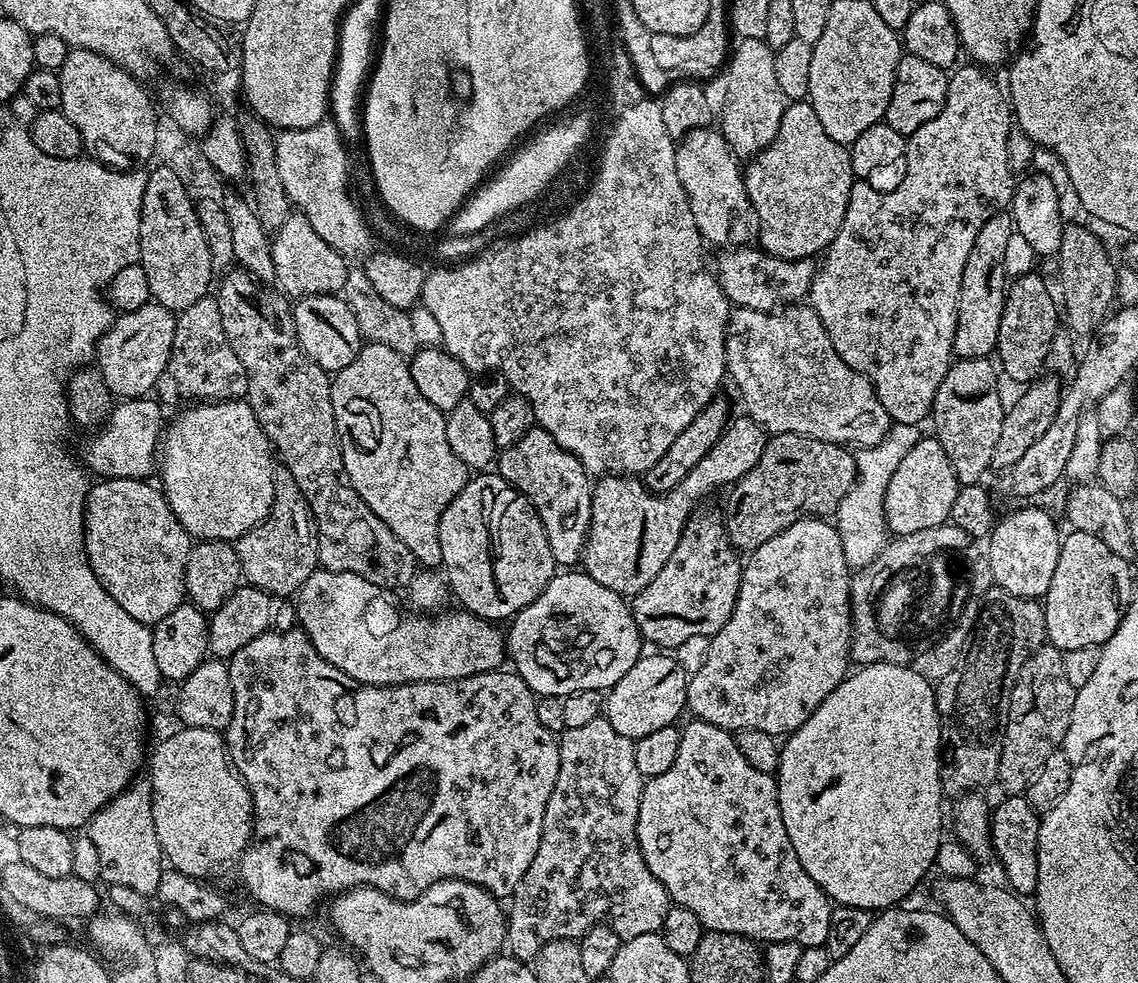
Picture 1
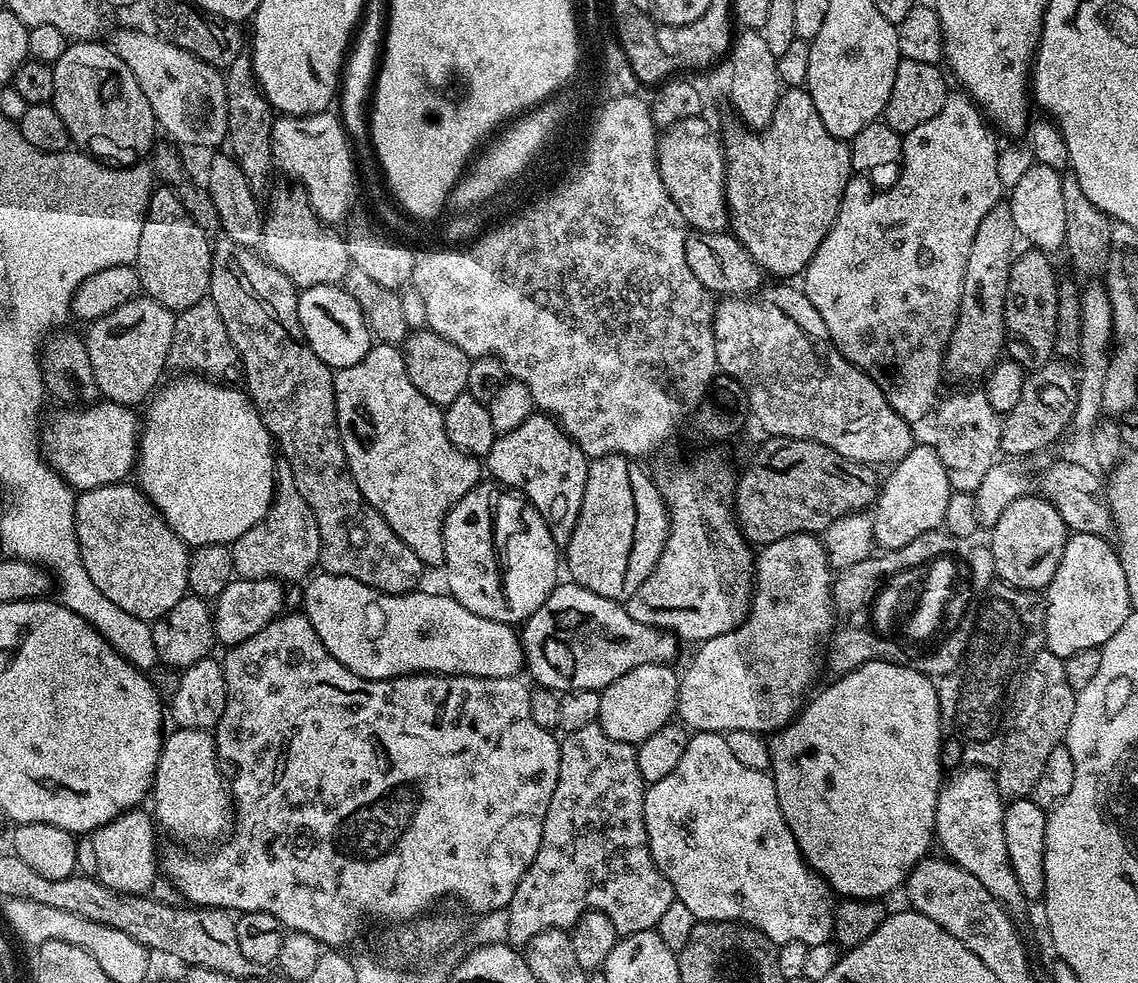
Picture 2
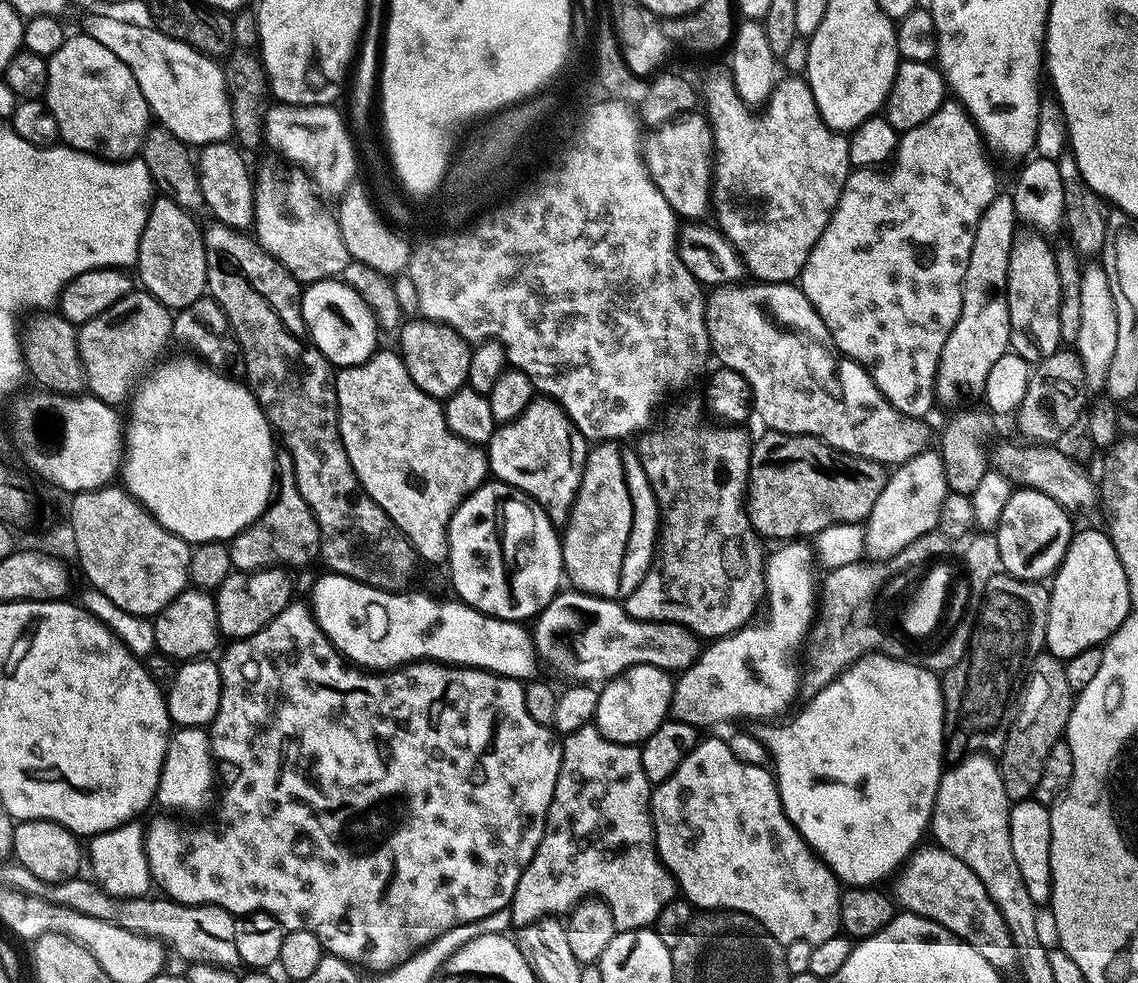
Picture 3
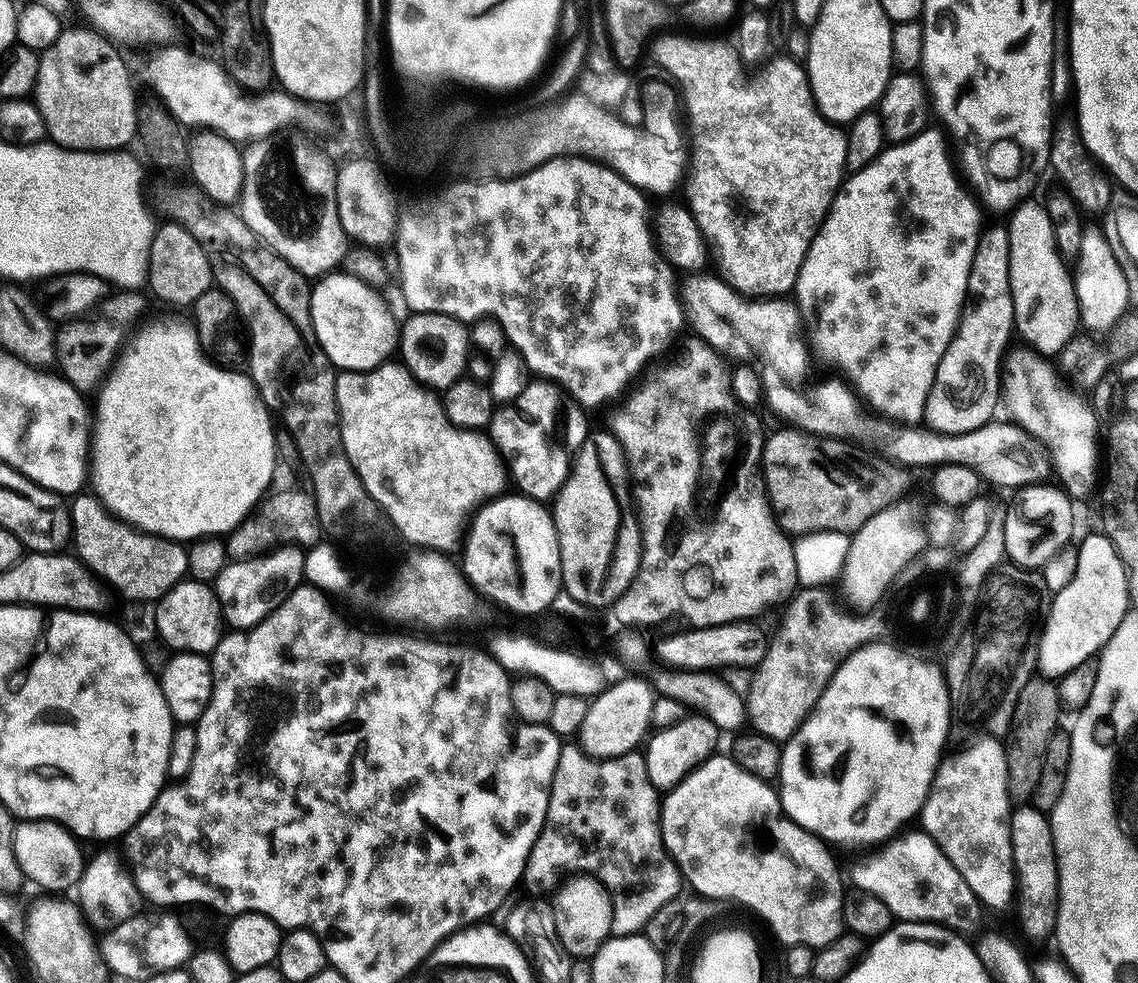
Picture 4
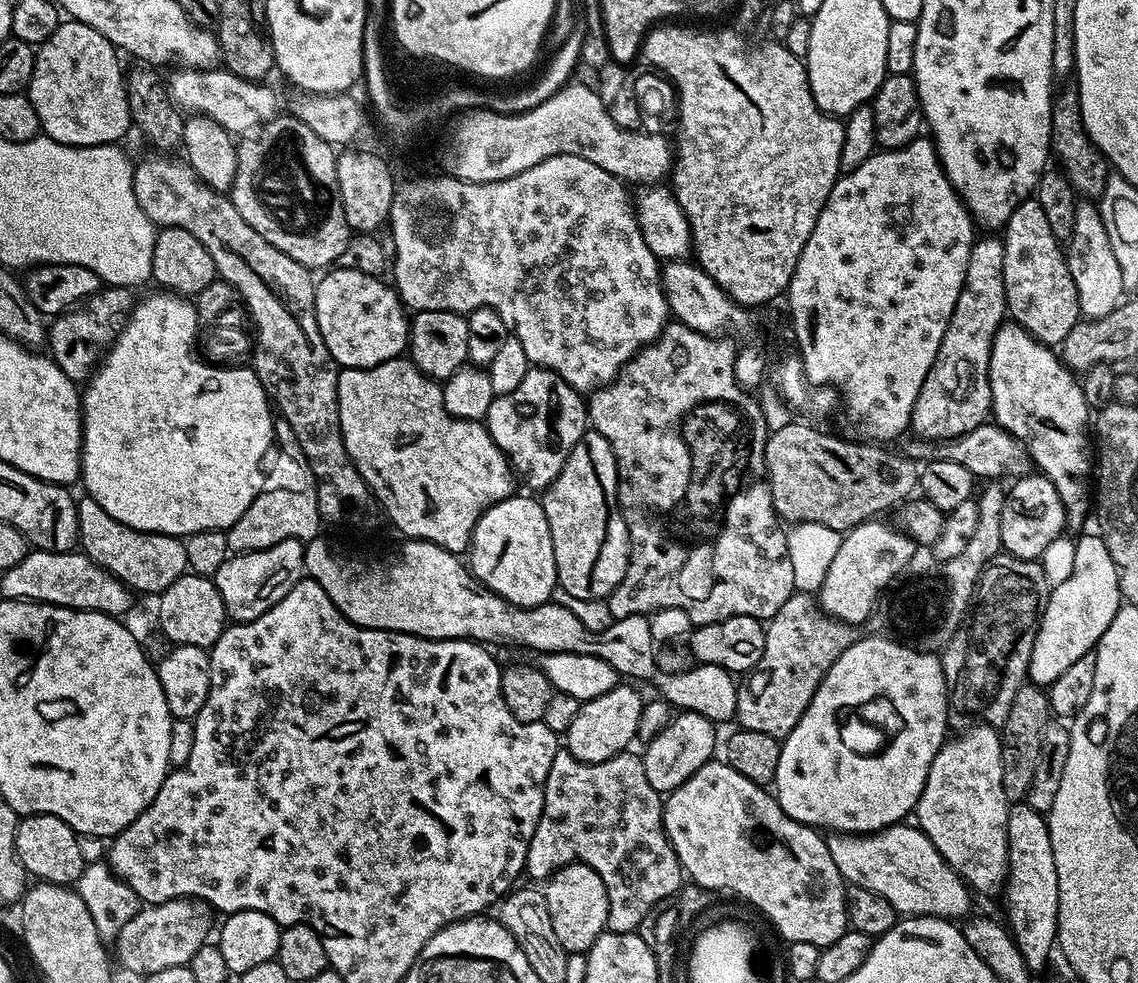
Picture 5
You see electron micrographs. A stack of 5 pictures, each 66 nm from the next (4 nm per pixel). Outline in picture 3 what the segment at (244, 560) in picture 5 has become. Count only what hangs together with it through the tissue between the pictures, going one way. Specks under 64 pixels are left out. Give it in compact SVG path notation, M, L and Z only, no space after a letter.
M273 566L259 568L256 572L234 570L229 574L226 582L214 592L221 637L229 641L246 638L262 630L286 605L293 603L292 580L284 572L287 571L283 567Z

